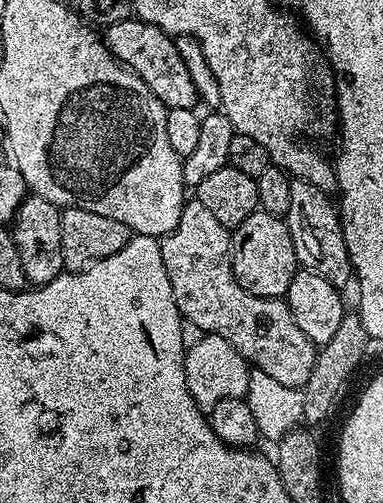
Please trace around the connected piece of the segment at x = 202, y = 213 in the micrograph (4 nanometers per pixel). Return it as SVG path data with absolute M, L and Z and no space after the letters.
M191 198L184 203L177 226L167 236L162 237L161 258L169 274L171 296L177 302L183 320L193 322L200 333L225 338L225 342L235 347L252 369L269 374L277 382L281 382L281 386L306 389L309 374L313 374L316 344L305 338L301 326L293 322L293 314L286 299L254 296L240 286L231 265L231 232L221 222L217 222L217 218L213 218L210 210L205 210L199 199Z

